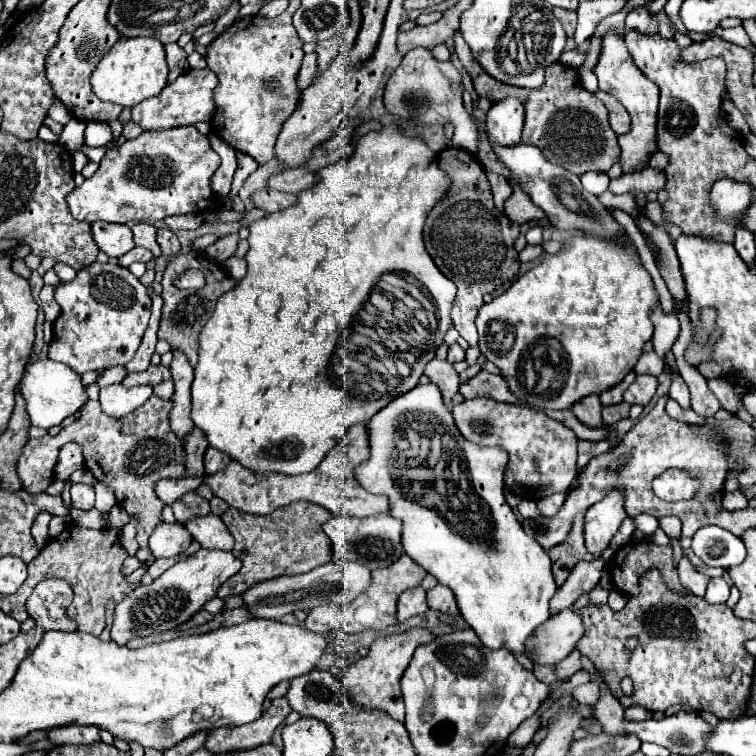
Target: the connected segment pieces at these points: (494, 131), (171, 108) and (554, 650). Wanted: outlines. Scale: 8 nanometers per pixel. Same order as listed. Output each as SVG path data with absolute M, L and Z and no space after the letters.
M506 97L494 103L486 115L488 137L498 145L520 143L522 125L524 125L524 105L516 97Z
M188 69L174 83L168 83L160 95L138 103L138 107L132 107L132 121L145 131L174 129L184 125L195 125L198 122L210 122L216 110L214 103L216 85L218 77L214 71Z
M566 609L552 615L538 631L534 631L534 647L538 647L538 663L550 665L566 659L584 635L580 613Z

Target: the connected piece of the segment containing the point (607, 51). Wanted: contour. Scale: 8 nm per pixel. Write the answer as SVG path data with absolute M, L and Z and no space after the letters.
M610 29L602 37L602 51L598 57L596 67L592 69L598 77L600 91L606 91L614 95L630 113L632 117L632 129L628 135L618 137L618 143L622 147L622 171L634 171L638 167L644 167L648 157L658 151L656 147L656 111L658 111L658 85L652 83L642 71L636 67L632 55L628 53L628 47L624 43L624 35L618 29Z

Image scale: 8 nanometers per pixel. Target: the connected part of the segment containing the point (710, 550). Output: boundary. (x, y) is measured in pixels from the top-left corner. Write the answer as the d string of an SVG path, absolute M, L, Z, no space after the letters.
M714 525L702 527L694 535L692 549L706 565L722 567L722 569L738 565L746 557L746 549L744 549L742 539L738 539L730 531L714 527Z

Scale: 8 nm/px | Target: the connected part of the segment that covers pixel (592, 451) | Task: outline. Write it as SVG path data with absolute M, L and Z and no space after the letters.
M578 441L578 469L584 469L592 457L602 455L608 449L610 449L610 443L608 441L598 441L598 443Z

